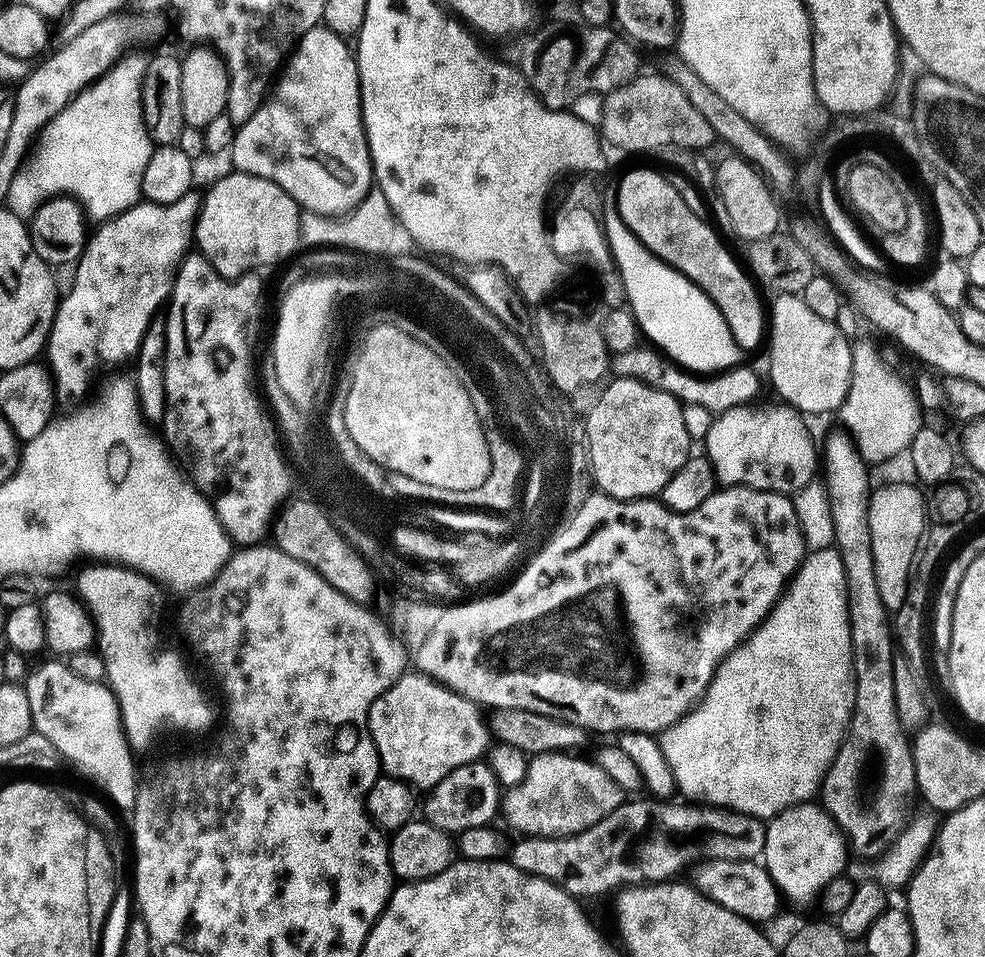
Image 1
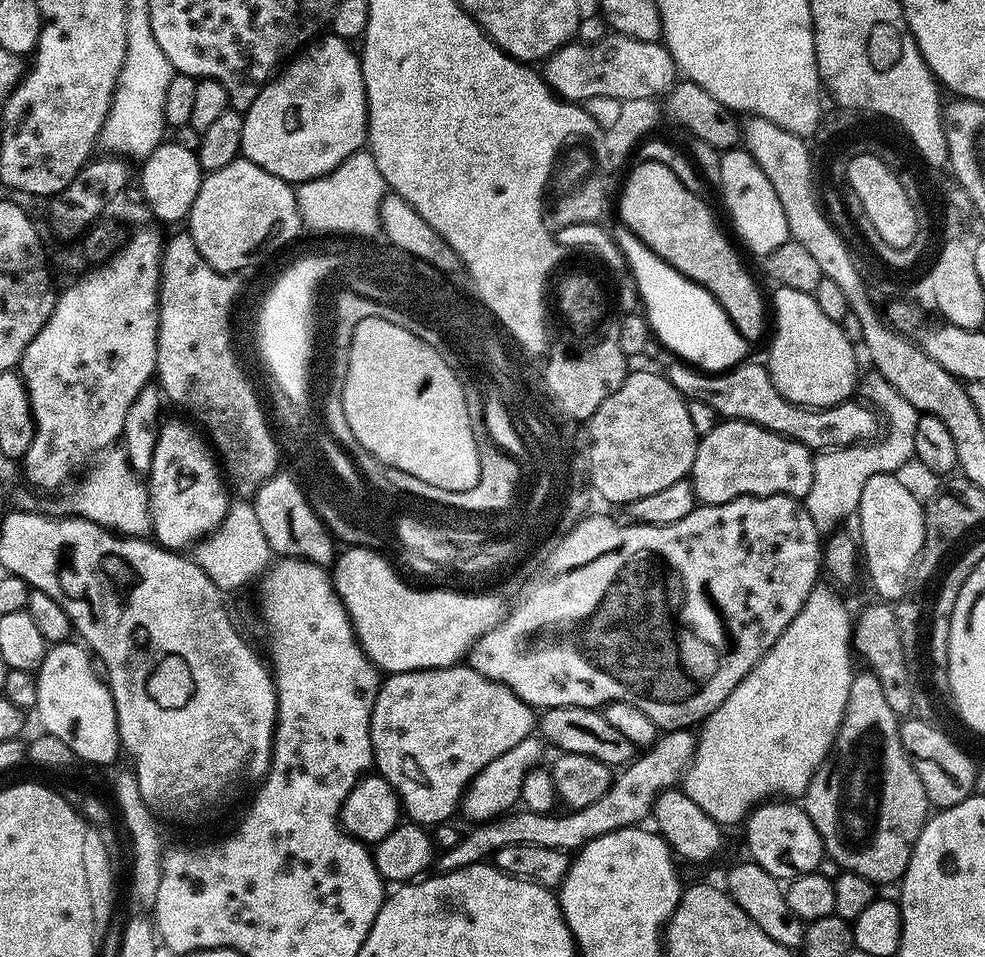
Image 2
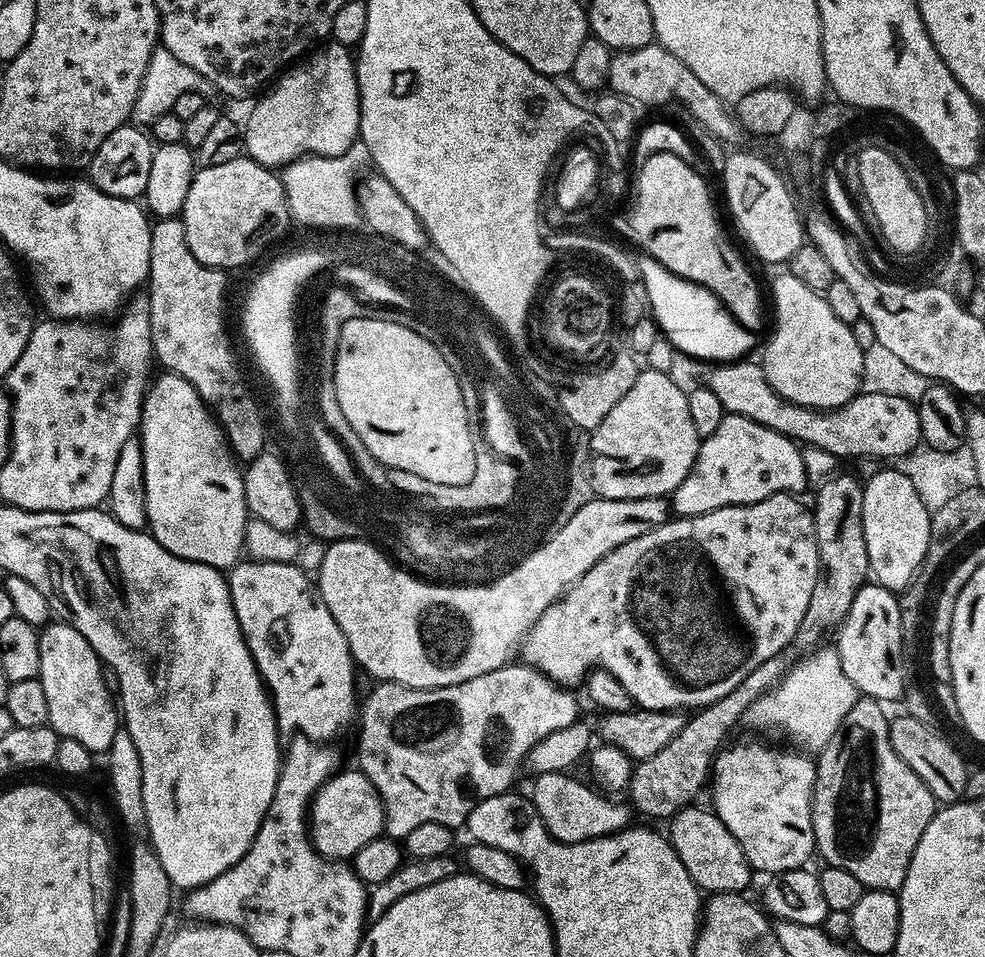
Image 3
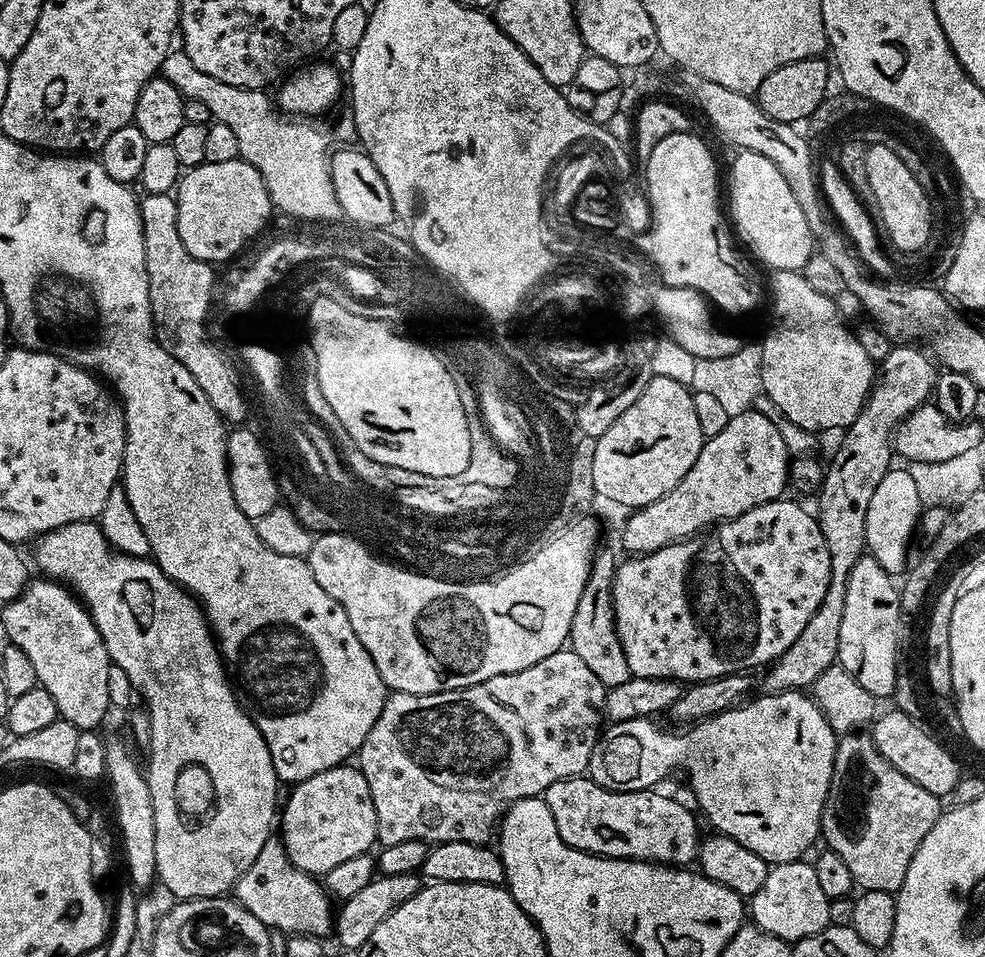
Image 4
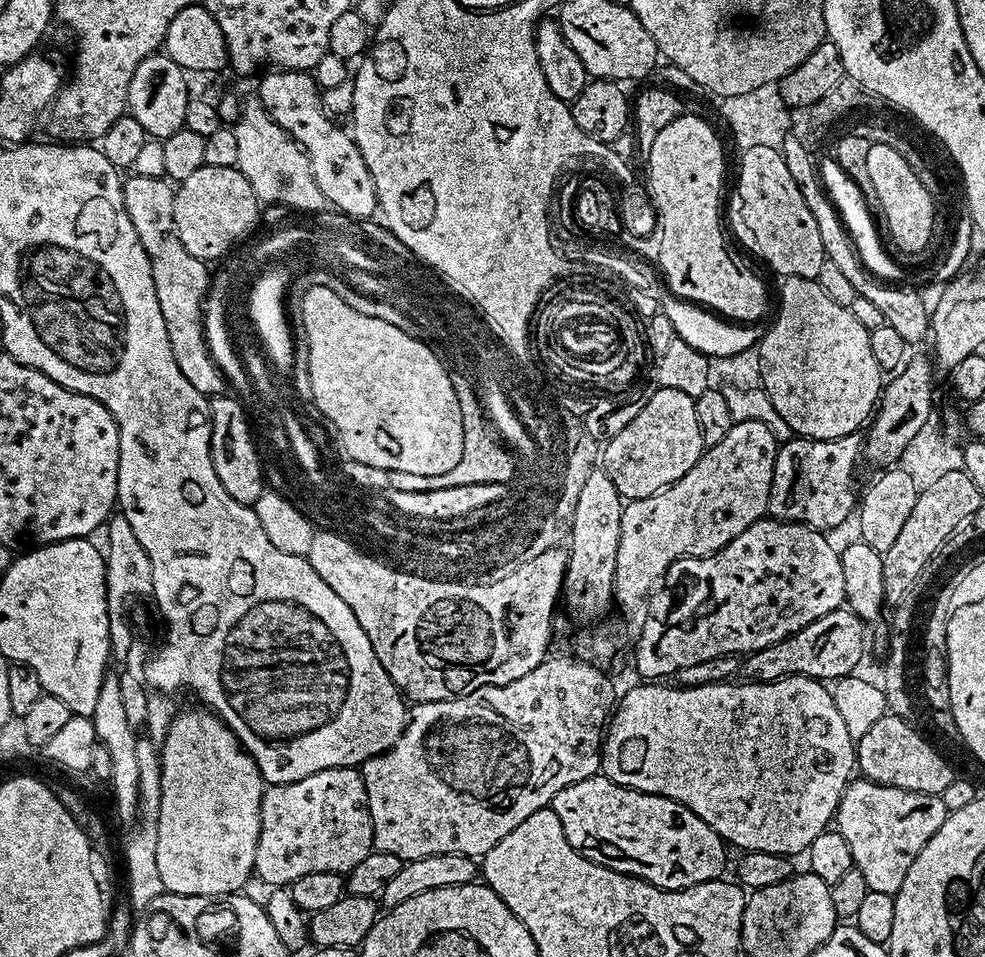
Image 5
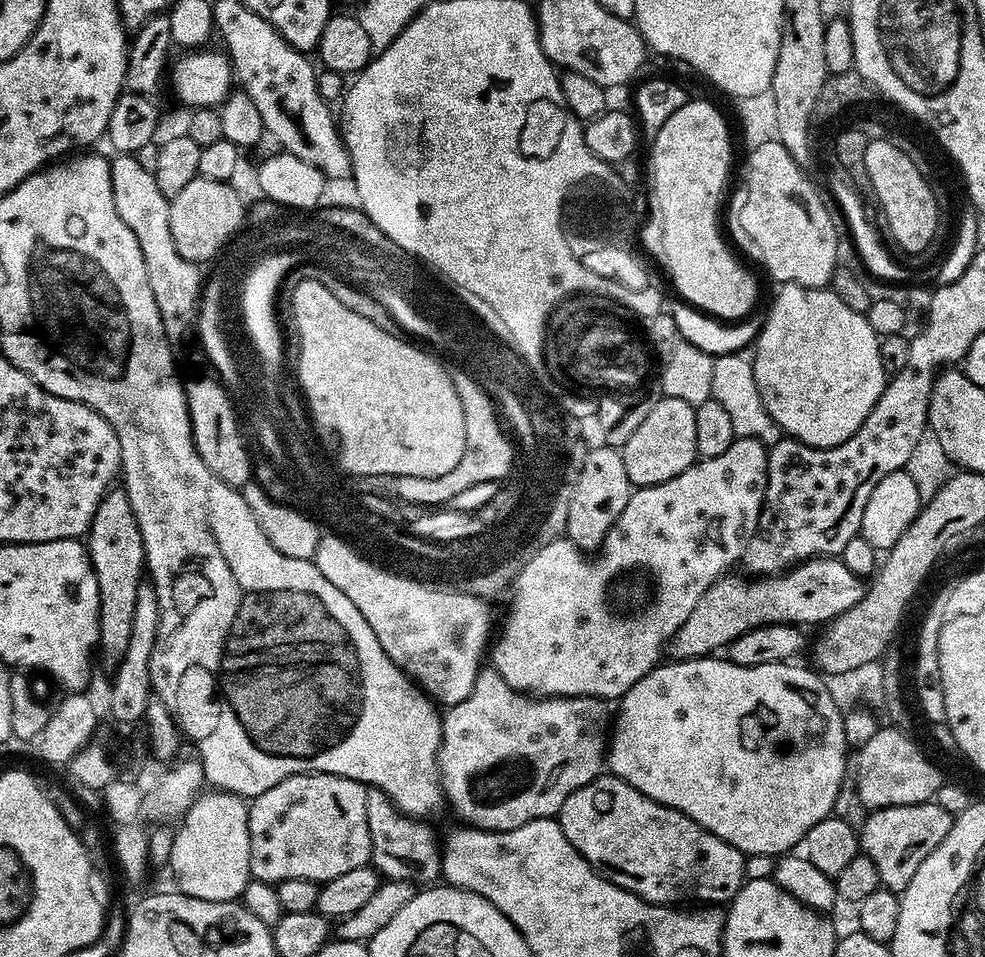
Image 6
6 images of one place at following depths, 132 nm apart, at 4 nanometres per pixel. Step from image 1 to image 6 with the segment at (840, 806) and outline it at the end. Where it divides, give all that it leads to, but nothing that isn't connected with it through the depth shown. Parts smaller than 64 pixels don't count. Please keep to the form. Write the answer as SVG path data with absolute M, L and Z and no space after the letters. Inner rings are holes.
M935 802L911 804L910 806L890 806L878 808L867 813L868 821L859 829L860 851L878 866L880 883L888 891L902 893L910 886L914 870L926 862L935 848L950 834L953 817Z

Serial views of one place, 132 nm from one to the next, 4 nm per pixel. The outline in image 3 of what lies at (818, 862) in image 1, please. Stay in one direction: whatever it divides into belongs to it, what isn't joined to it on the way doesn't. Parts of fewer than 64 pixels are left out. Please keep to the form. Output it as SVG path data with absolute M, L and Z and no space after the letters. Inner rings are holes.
M756 740L731 744L717 752L712 761L711 807L716 817L734 834L757 873L775 874L805 867L816 852L812 825L816 760L803 751L787 752Z

